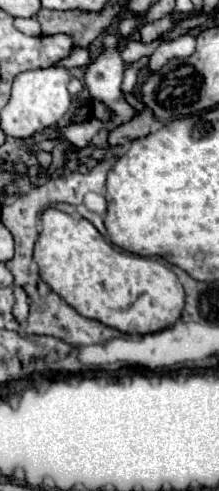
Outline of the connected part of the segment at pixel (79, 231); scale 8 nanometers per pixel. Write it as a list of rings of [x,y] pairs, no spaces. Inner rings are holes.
[[[47,208],[41,222],[43,230],[33,252],[39,276],[81,316],[135,336],[165,330],[181,318],[185,292],[179,278],[165,264],[113,248],[99,230],[81,216]]]

